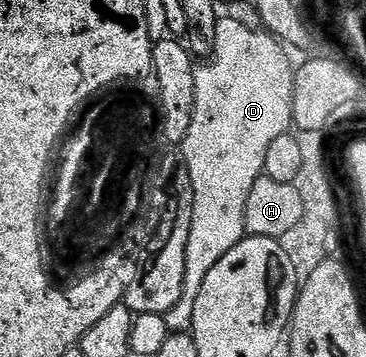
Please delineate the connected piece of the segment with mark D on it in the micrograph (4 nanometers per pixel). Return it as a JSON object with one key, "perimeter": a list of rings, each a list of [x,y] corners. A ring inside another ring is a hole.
{"perimeter":[[[218,19],[213,52],[202,63],[205,65],[197,68],[191,130],[187,130],[187,138],[183,145],[185,151],[183,168],[191,174],[193,213],[191,230],[187,234],[187,266],[183,274],[183,295],[181,300],[175,302],[175,306],[171,306],[171,310],[167,310],[164,314],[167,328],[171,332],[192,329],[195,298],[199,298],[199,290],[207,274],[211,274],[211,270],[218,264],[219,258],[227,254],[227,250],[235,250],[235,246],[239,246],[239,242],[247,235],[245,231],[247,194],[251,194],[251,186],[255,186],[255,182],[265,171],[267,149],[271,147],[271,142],[275,142],[275,138],[286,135],[294,127],[295,68],[294,65],[289,65],[290,53],[277,37],[270,36],[268,31],[260,27],[257,28],[248,28],[241,20]]]}

